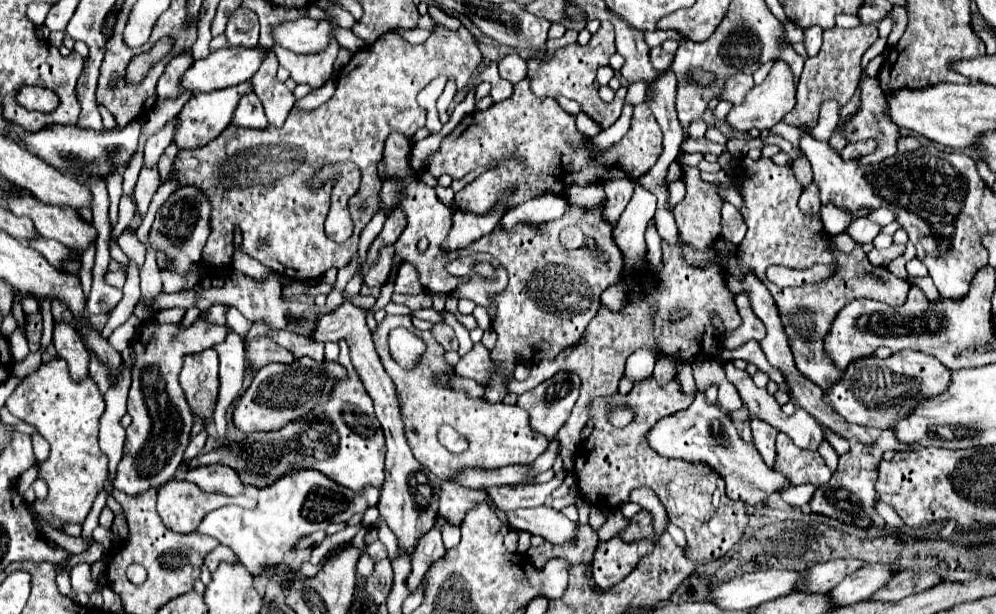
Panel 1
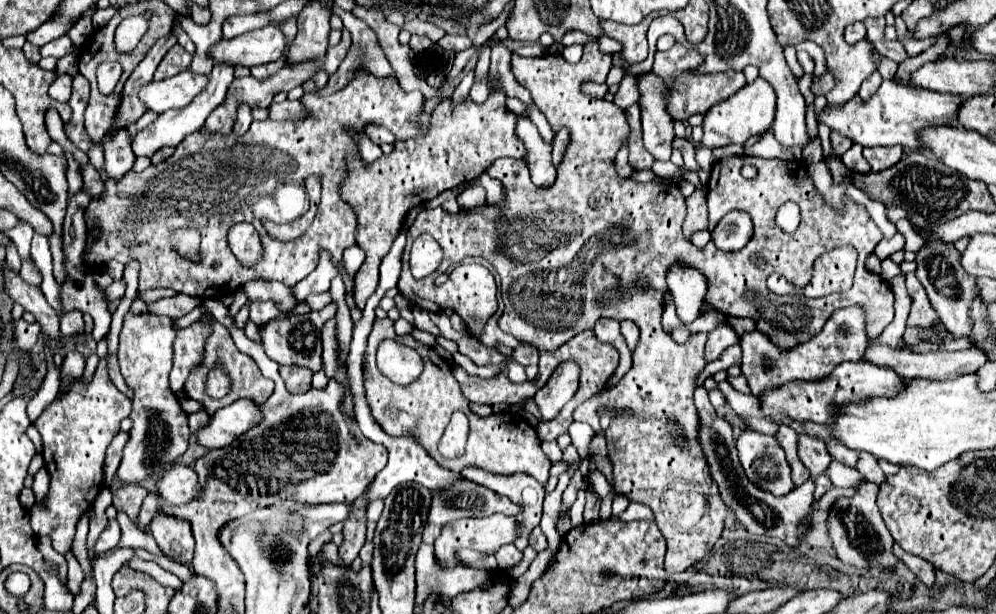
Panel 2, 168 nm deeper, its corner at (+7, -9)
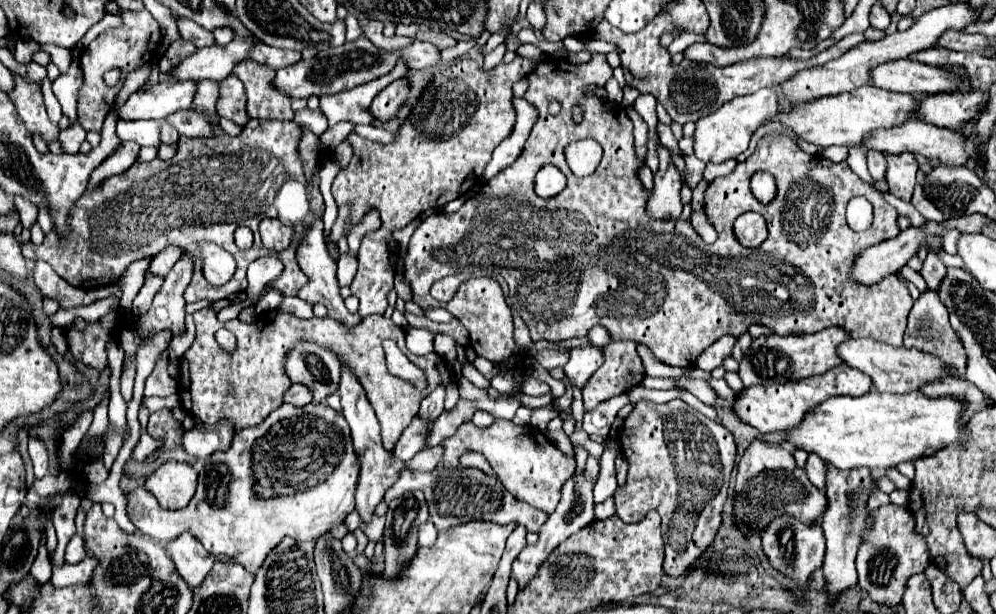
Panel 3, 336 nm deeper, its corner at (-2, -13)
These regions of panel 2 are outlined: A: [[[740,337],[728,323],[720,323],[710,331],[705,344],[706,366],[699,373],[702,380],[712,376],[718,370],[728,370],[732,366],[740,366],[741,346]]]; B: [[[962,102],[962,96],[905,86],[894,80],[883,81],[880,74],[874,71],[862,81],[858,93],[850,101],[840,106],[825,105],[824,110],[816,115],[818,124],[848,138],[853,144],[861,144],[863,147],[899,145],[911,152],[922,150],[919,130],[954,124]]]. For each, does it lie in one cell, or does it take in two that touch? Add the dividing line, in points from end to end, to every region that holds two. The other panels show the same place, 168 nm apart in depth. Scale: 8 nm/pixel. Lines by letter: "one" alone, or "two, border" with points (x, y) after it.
A: two, border (738, 343), (729, 345), (715, 359), (707, 363)
B: two, border (882, 80), (878, 87), (864, 100), (856, 93)

